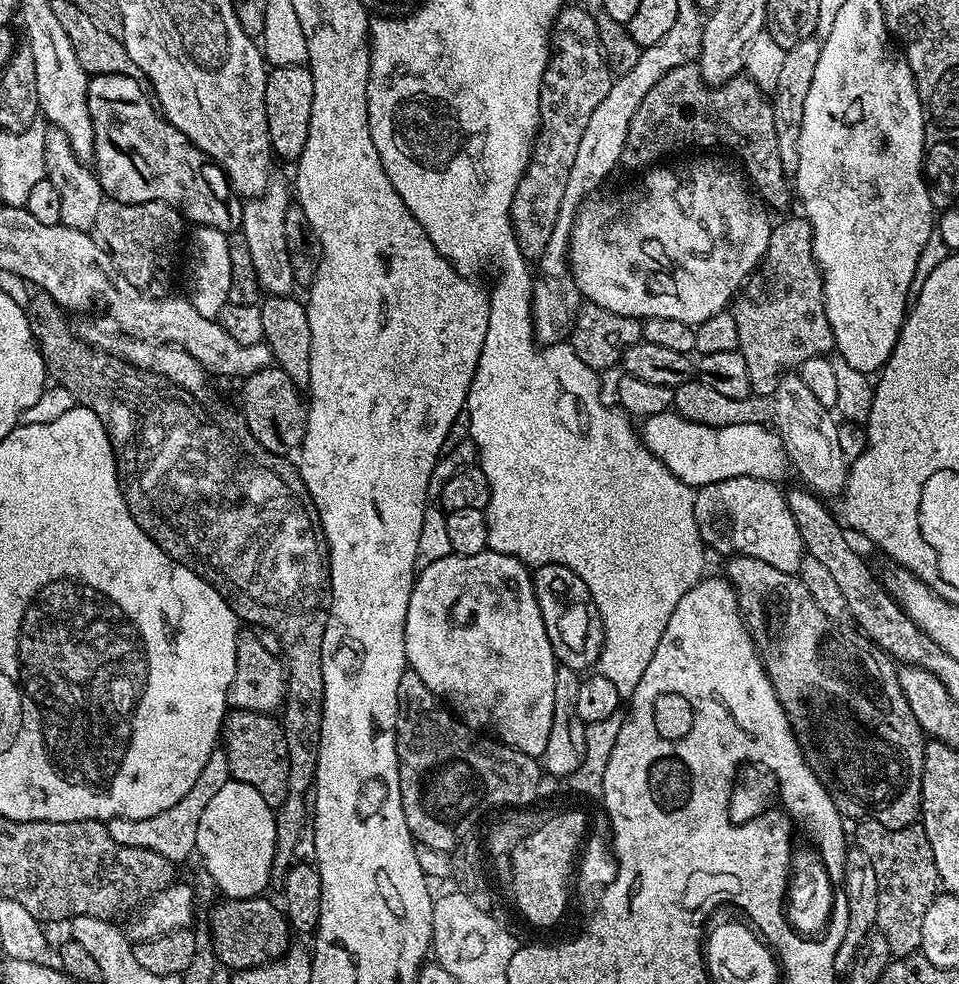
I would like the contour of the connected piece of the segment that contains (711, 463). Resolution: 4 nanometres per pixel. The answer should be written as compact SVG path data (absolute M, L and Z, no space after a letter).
M669 410L662 414L643 417L639 425L638 435L645 446L657 456L662 463L682 482L686 482L693 490L705 488L714 482L722 482L726 478L742 478L753 476L759 480L783 481L784 464L786 468L786 453L784 443L780 441L779 431L771 427L754 425L726 425L715 428L710 425L700 425L698 422L685 420L675 410Z

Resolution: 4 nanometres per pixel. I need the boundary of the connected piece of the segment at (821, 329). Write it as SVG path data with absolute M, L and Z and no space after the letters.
M797 214L785 220L777 219L773 223L764 259L736 293L730 311L734 322L738 322L738 351L742 358L746 358L746 370L750 370L750 386L757 396L775 397L781 376L806 362L806 358L828 356L833 351L832 331L824 305L824 283L814 258L812 227L807 216Z

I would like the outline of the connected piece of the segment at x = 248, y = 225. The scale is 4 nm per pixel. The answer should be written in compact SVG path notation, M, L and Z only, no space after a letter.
M276 178L261 196L253 196L244 204L242 231L246 242L250 242L250 254L254 257L254 270L258 270L258 282L268 296L286 296L294 288L290 254L286 254L286 210L289 203L289 185L287 188Z

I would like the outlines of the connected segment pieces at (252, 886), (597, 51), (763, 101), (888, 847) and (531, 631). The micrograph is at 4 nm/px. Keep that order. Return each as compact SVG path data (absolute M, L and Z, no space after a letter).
M228 779L226 786L214 794L214 799L202 810L202 822L198 822L198 838L196 852L208 871L208 876L224 891L223 895L229 900L248 900L251 896L261 895L264 887L272 880L272 863L276 849L276 813L254 790L254 786L243 784L237 780Z
M561 8L556 23L550 29L550 44L555 51L551 53L540 91L540 127L532 146L532 156L528 159L528 168L518 182L518 190L514 190L514 202L510 206L518 250L529 262L539 261L546 250L546 242L550 242L550 234L554 234L562 194L566 194L566 178L570 178L570 166L574 166L574 154L578 154L578 142L582 142L590 114L594 114L598 102L610 94L614 79L604 63L596 16L586 9Z
M692 62L670 70L670 74L642 98L642 106L638 106L634 118L630 118L622 164L644 170L679 148L712 148L716 143L729 148L744 163L743 171L751 187L769 209L784 208L794 200L789 173L782 170L782 158L778 158L778 134L774 134L771 99L744 74L724 84L709 86L701 78L699 67Z
M862 820L855 825L855 847L861 848L874 866L874 874L878 877L878 918L876 928L886 938L893 957L910 956L920 952L922 942L922 921L926 919L926 910L930 910L930 902L938 894L940 879L938 866L934 866L934 850L930 850L930 838L926 838L926 830L915 823L908 828L887 828L877 820Z
M485 550L469 556L451 554L426 566L412 585L404 637L410 671L418 674L432 695L469 728L491 730L502 743L522 754L543 757L550 738L550 722L554 722L554 674L558 661L538 610L529 565L509 553Z

